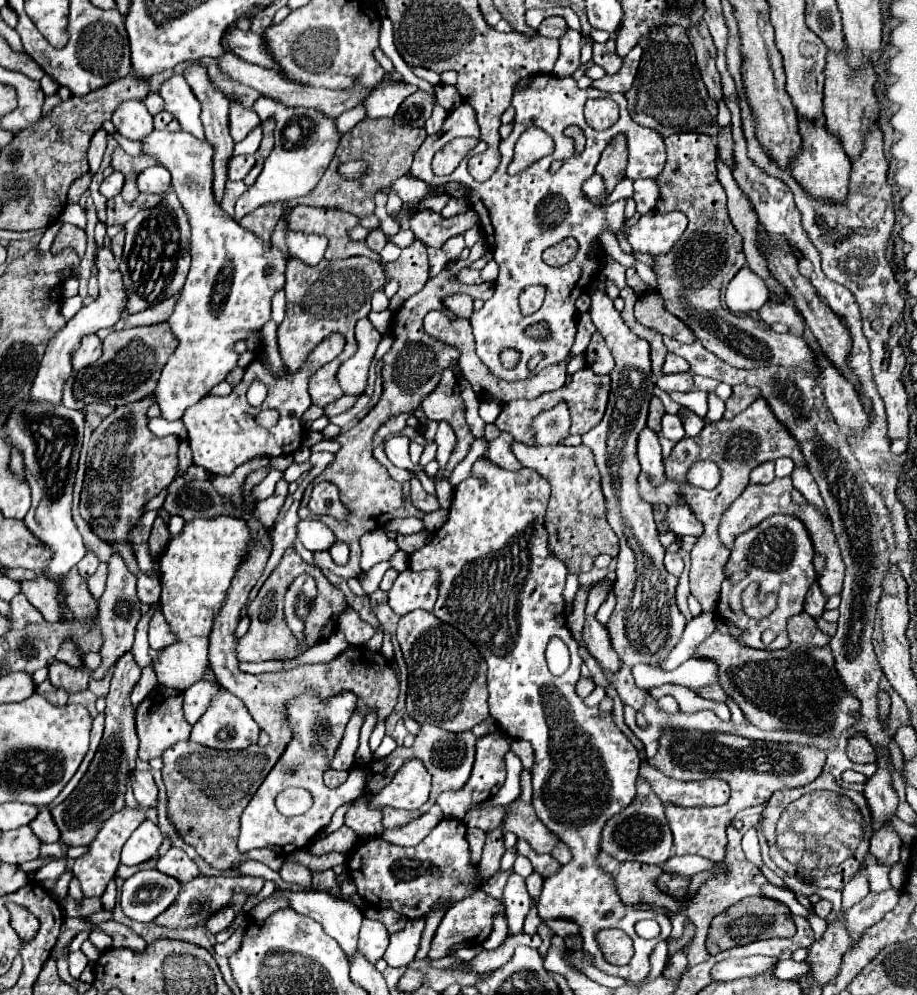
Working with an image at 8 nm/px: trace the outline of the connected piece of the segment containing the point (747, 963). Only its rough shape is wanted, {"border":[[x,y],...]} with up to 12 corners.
{"border":[[778,957],[728,959],[712,969],[714,979],[762,975]]}

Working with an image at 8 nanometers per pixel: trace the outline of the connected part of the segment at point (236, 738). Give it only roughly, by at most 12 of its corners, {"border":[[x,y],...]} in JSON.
{"border":[[222,689],[190,739],[212,749],[256,743],[260,727]]}

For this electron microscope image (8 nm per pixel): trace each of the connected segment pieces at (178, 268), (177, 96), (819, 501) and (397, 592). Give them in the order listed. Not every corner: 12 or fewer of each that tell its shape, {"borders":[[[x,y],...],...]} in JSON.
{"borders":[[[176,193],[126,223],[124,315],[182,291],[190,225]],[[184,77],[160,87],[166,111],[184,131],[204,137],[200,103]],[[796,467],[794,487],[830,521],[824,499],[808,469]],[[406,569],[388,591],[398,615],[432,611],[438,573]]]}

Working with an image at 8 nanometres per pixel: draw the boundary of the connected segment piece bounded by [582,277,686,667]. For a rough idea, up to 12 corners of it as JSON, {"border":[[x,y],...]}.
{"border":[[606,293],[592,323],[616,361],[582,443],[620,537],[606,627],[624,665],[660,667],[686,619],[636,453],[654,391],[650,343]]}

